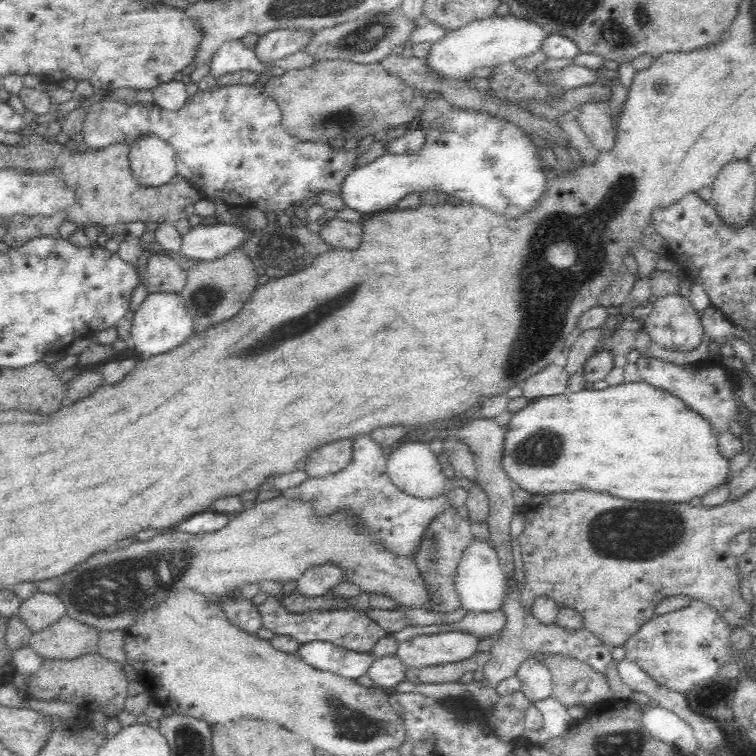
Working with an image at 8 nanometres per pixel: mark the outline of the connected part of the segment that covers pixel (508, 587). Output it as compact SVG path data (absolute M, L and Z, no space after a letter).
M478 417L464 425L461 429L448 429L448 434L453 434L461 438L468 444L475 460L477 468L477 482L485 489L489 498L489 514L487 524L489 525L489 541L497 552L498 560L504 573L504 592L502 592L502 602L500 608L505 605L505 598L516 586L514 580L514 558L512 557L512 534L510 533L510 521L514 514L514 501L512 501L512 480L503 467L505 429L500 427L494 419L484 419Z

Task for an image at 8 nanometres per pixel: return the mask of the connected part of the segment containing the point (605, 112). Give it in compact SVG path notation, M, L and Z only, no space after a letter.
M609 101L584 103L577 108L577 124L600 153L609 153L615 145L616 133L611 121Z

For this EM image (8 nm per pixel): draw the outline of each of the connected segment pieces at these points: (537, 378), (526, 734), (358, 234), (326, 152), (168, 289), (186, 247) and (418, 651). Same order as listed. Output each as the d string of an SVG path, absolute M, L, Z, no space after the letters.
M552 363L525 379L521 387L523 395L533 400L545 396L564 394L568 382L569 374L565 367Z
M552 696L536 701L535 705L544 718L542 729L525 728L522 733L522 739L529 739L533 744L542 746L548 739L564 734L574 722L568 714L568 707Z
M334 217L321 225L319 236L335 249L356 250L362 243L362 224Z
M258 82L252 84L230 84L222 85L217 84L215 88L206 90L206 92L197 91L194 96L187 96L186 102L179 110L166 110L161 106L158 106L155 101L153 102L141 102L141 101L128 101L118 100L117 98L104 97L99 102L90 102L88 106L82 106L86 111L86 116L83 117L81 123L81 133L83 134L83 141L86 142L88 148L106 148L114 143L126 143L133 145L138 139L141 139L144 135L154 135L159 139L166 141L175 150L176 167L178 169L177 176L180 176L186 183L190 184L192 188L196 188L199 191L199 195L202 199L218 198L223 201L227 206L236 206L238 208L250 208L272 210L274 214L278 214L278 218L282 220L284 212L288 210L294 203L300 203L304 199L316 198L318 192L331 192L332 195L342 196L342 188L345 187L346 178L350 176L356 169L356 158L360 156L360 150L355 147L352 150L344 150L340 143L333 143L330 140L300 140L296 136L292 136L289 132L286 132L286 127L283 123L283 114L280 105L280 101L274 96L270 96L268 92L265 92L265 88Z
M154 253L147 260L144 276L141 278L150 293L179 293L186 284L184 271L173 255Z
M218 222L212 226L194 226L181 236L176 254L188 260L211 261L240 246L247 236L240 224Z
M461 631L418 635L398 643L397 656L410 668L426 668L467 660L478 654L474 635Z

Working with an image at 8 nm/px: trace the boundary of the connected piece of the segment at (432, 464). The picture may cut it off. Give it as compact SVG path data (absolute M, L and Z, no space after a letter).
M404 441L387 457L387 475L412 496L436 496L445 492L446 477L429 442Z

